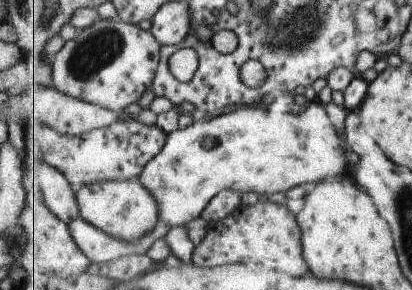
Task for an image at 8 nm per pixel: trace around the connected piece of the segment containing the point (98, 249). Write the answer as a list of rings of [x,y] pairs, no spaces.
[[[77,215],[68,225],[75,242],[92,262],[111,262],[129,254],[145,254],[155,240],[166,237],[173,228],[161,220],[158,227],[138,243],[126,243],[109,236],[103,229],[93,226],[81,215]]]

